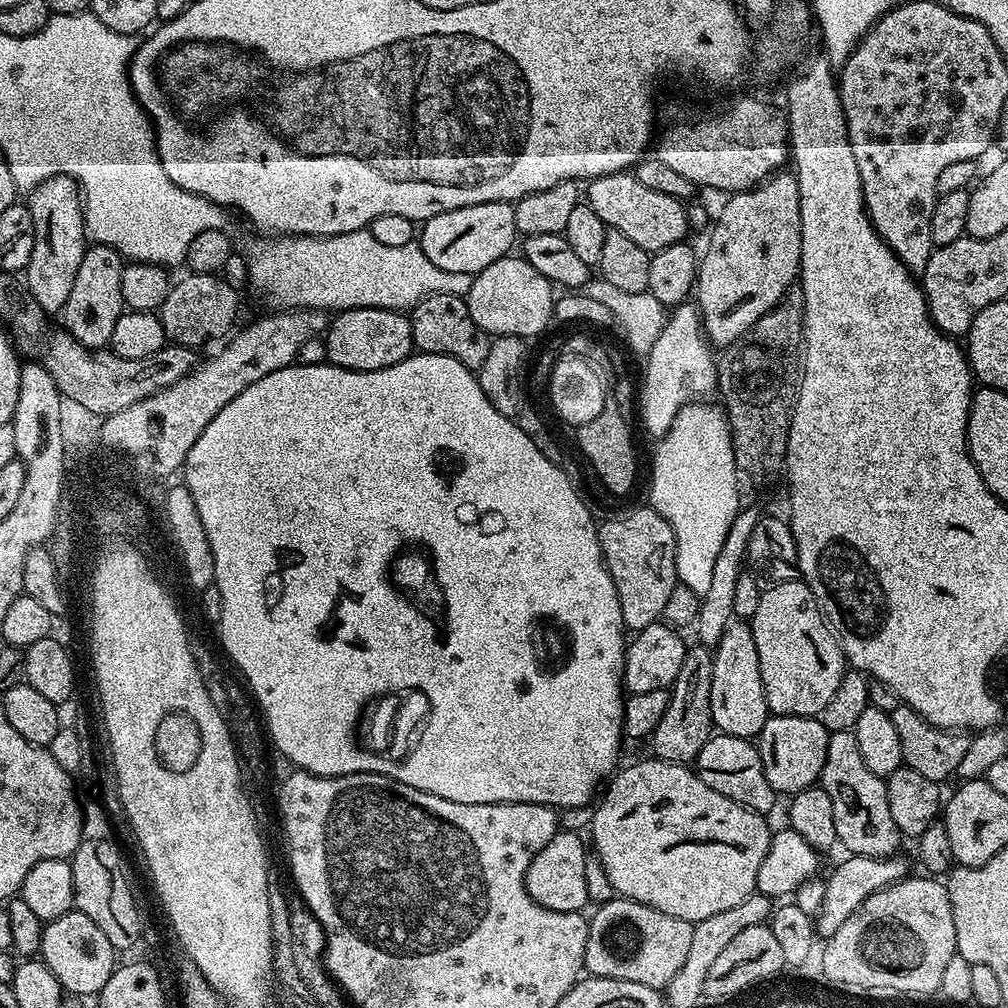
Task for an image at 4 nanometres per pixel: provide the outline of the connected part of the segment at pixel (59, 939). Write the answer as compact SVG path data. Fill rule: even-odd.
M75 910L47 921L42 934L39 955L44 965L58 978L65 993L76 996L95 997L106 986L106 982L118 967L117 949L113 948L110 938L86 918L86 914Z

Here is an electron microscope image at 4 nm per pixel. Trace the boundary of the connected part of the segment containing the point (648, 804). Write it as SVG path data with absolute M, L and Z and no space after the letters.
M647 759L640 760L637 764L628 764L624 769L621 767L607 781L608 789L606 789L606 784L603 789L604 797L602 797L602 792L599 797L600 805L597 806L596 813L592 816L592 844L596 847L593 848L594 855L602 862L602 870L606 870L606 874L610 878L610 886L614 886L614 890L623 899L642 902L654 910L662 910L662 914L670 914L674 918L693 922L702 918L710 918L710 914L722 914L722 910L730 910L730 906L738 906L738 902L742 902L742 898L751 896L756 891L758 866L762 866L762 858L766 858L766 850L770 846L770 838L773 833L773 829L768 828L767 822L764 821L767 819L761 813L752 812L738 802L718 794L718 790L710 790L710 786L706 786L706 782L702 782L702 778L696 775L689 765L671 764L669 760Z

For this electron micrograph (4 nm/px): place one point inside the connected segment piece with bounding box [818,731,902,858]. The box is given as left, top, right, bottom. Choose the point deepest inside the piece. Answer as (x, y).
(862, 820)

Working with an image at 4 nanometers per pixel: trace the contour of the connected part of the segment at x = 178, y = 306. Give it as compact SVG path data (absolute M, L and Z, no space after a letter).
M187 273L184 276L169 287L166 301L158 309L165 339L184 347L199 348L198 346L210 340L224 335L227 337L233 331L232 326L238 314L239 291L226 284L218 274Z

